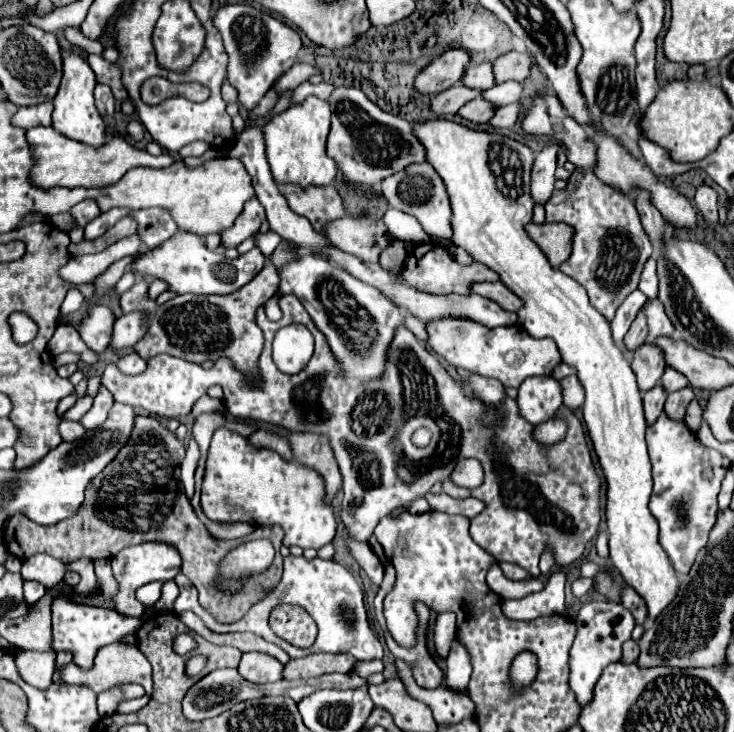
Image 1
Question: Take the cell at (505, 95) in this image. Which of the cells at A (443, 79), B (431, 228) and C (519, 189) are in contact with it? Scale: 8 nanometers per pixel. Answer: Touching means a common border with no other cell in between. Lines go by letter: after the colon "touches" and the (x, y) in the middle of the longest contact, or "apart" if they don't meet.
A: apart
B: apart
C: apart

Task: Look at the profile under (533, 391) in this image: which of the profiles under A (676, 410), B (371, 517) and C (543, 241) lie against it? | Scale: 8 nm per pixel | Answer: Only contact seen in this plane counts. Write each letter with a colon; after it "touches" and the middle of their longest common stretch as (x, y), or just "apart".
A: apart
B: touches (523, 416)
C: apart

